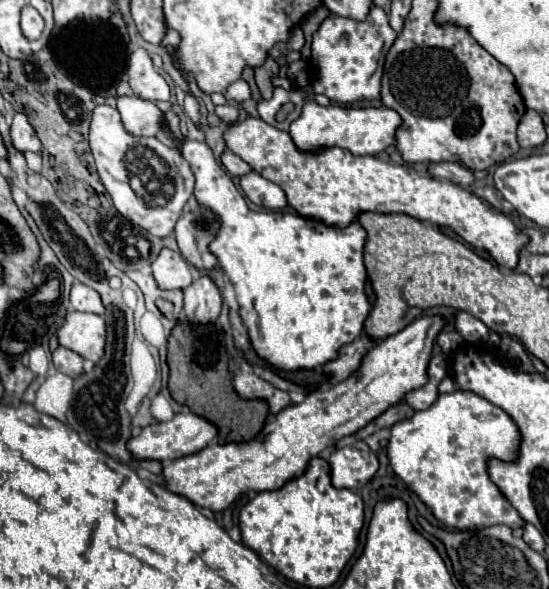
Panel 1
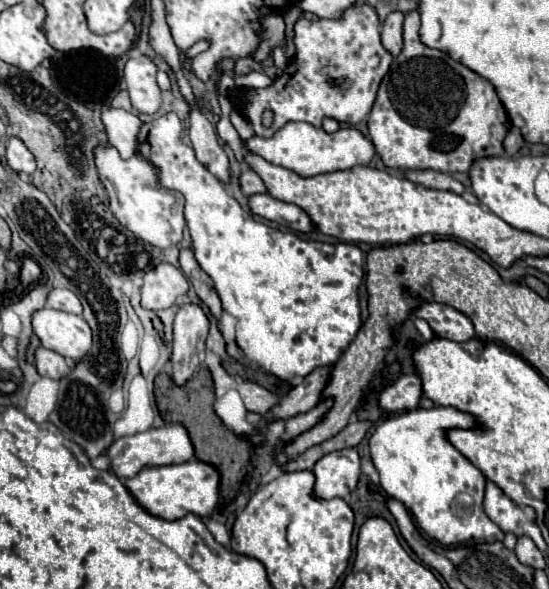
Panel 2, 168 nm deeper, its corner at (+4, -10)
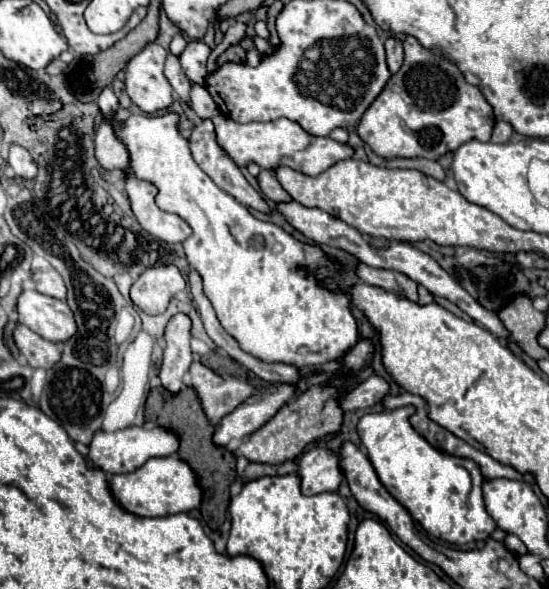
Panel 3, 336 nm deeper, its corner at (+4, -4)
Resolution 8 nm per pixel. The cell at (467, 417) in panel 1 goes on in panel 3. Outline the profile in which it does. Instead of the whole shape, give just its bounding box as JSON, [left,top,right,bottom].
[358,405,496,545]

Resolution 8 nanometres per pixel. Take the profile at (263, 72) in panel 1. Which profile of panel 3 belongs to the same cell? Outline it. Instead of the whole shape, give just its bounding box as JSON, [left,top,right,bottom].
[218,45,246,65]

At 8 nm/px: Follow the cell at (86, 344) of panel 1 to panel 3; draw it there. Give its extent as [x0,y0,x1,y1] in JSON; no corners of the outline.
[16,291,76,343]

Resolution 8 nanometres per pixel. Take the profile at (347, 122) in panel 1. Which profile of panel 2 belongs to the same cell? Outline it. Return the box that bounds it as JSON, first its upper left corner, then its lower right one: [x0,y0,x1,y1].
[244,121,376,177]

